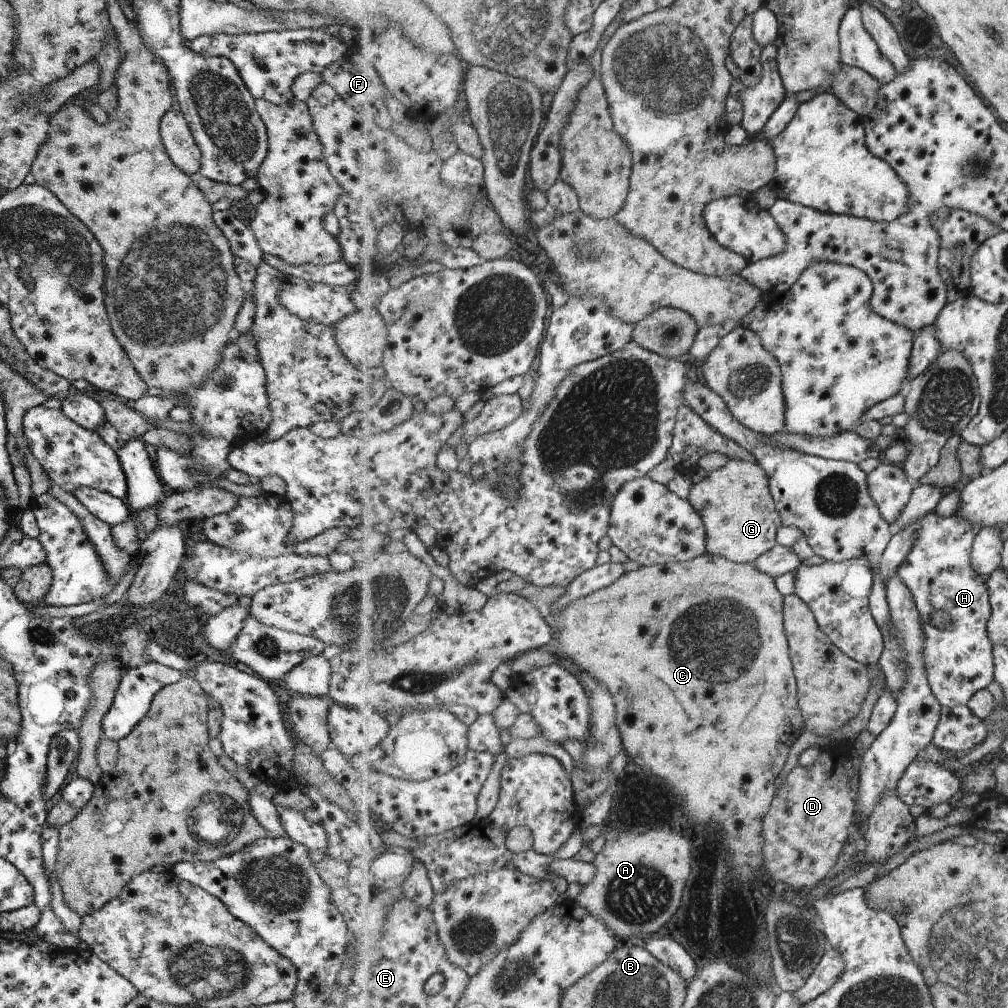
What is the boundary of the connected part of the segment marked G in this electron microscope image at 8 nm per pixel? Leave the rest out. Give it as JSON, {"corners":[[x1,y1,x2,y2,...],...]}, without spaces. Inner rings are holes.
{"corners":[[730,459,721,468,693,485,688,501,704,518,708,552,738,563,754,563,776,546,783,517,772,496,770,478,760,463]]}

